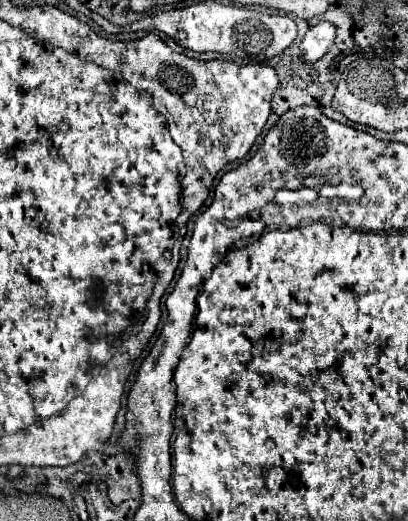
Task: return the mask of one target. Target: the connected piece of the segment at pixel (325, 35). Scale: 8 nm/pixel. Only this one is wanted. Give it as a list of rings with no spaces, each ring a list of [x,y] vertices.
[[[319,22],[307,30],[307,34],[301,40],[301,56],[305,62],[317,62],[323,58],[329,50],[329,46],[335,42],[337,28],[331,22]]]

